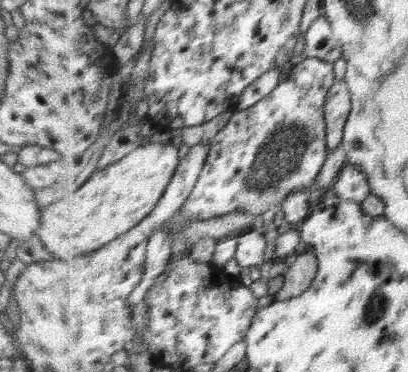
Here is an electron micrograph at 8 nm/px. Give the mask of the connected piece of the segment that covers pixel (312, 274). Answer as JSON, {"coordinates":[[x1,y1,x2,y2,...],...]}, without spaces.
{"coordinates":[[317,253,299,254,295,264,285,274,285,284,275,294,276,300,282,301,301,296,314,283,319,270,320,260]]}

